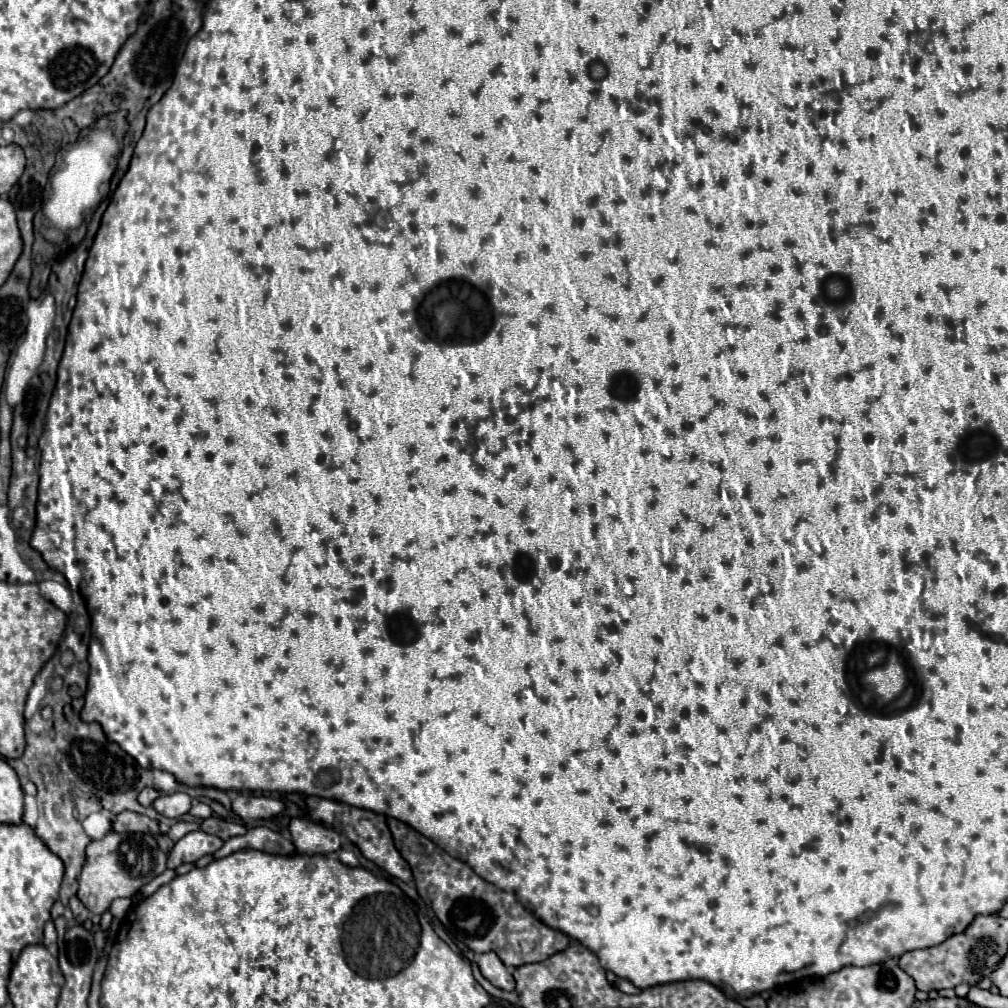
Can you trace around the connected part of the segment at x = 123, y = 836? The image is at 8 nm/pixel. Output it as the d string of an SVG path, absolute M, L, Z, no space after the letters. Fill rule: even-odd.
M110 831L104 839L92 841L86 847L86 863L80 875L78 899L88 911L102 915L118 897L134 897L144 883L150 883L166 869L166 855L156 845L152 835L142 833L116 833Z

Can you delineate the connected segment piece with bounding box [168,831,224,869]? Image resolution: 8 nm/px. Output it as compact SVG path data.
M192 831L172 847L168 855L168 869L176 869L182 863L194 863L196 859L218 851L222 843L224 841L216 835L208 835L204 831Z

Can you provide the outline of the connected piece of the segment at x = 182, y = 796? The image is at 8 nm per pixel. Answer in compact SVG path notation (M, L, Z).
M172 793L172 795L160 795L154 801L154 809L168 819L180 819L186 815L192 807L192 799L186 793Z

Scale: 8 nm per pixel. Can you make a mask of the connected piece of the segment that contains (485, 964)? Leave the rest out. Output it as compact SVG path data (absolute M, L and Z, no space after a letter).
M482 953L482 955L476 955L474 961L478 963L480 967L480 973L498 989L504 989L504 991L512 991L516 987L514 983L514 977L510 975L510 971L504 967L504 963L500 961L500 957L496 953Z

